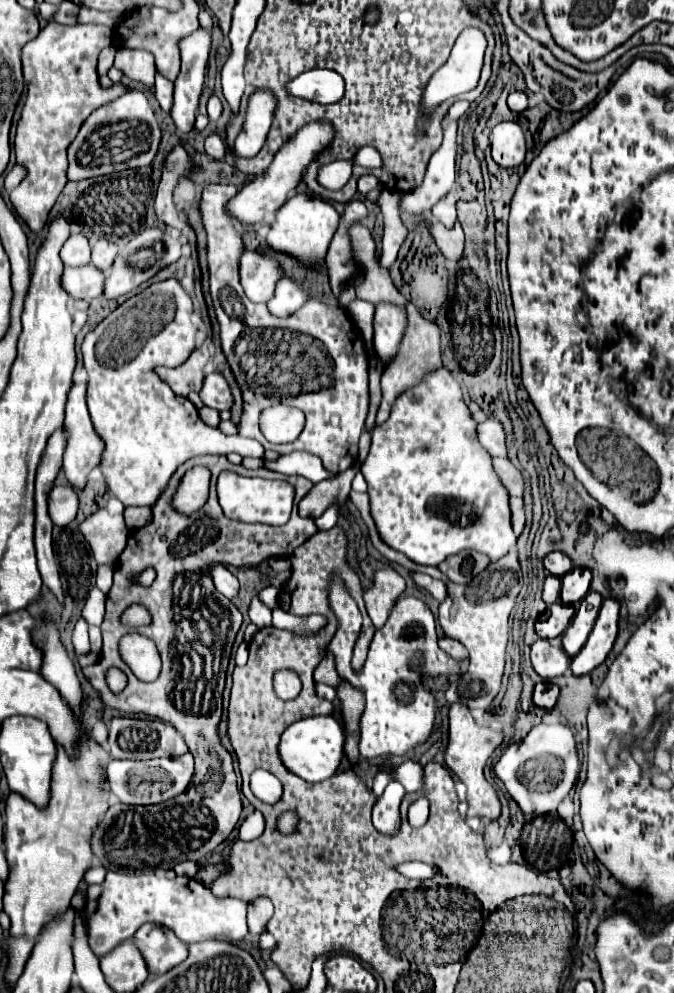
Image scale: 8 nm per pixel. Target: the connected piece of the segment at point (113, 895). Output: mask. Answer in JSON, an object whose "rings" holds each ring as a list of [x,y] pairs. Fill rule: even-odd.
{"rings":[[[151,870],[151,872],[144,872],[144,874],[138,876],[107,872],[107,876],[105,876],[105,880],[99,888],[101,888],[101,896],[95,902],[95,912],[87,912],[89,946],[97,956],[109,954],[117,944],[121,944],[123,940],[133,936],[137,932],[137,928],[145,922],[153,922],[153,924],[159,924],[159,926],[165,926],[165,928],[173,930],[175,936],[179,936],[179,940],[185,942],[185,944],[201,942],[201,940],[207,940],[207,938],[223,938],[223,940],[239,942],[247,934],[247,922],[245,922],[247,906],[245,906],[245,902],[241,902],[237,898],[219,900],[211,894],[211,890],[203,888],[193,878],[177,876],[177,878],[169,880],[169,878],[166,878],[164,870]]]}

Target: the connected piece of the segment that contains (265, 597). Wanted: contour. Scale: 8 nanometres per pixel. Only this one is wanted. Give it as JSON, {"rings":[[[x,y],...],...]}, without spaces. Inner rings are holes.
{"rings":[[[263,588],[261,592],[259,592],[259,596],[261,596],[261,600],[269,606],[269,608],[275,608],[277,606],[277,598],[279,598],[280,589],[277,588]]]}

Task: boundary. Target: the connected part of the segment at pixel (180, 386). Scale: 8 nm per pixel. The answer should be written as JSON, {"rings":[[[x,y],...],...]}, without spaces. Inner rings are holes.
{"rings":[[[207,342],[197,346],[185,364],[177,368],[157,368],[157,374],[171,386],[171,390],[179,396],[187,396],[189,392],[199,392],[203,384],[203,366],[209,360]]]}

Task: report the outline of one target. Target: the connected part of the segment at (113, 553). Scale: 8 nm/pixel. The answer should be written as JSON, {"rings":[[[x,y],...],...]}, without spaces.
{"rings":[[[105,508],[87,516],[79,524],[79,532],[91,546],[99,566],[116,562],[129,538],[123,514],[109,514]]]}

